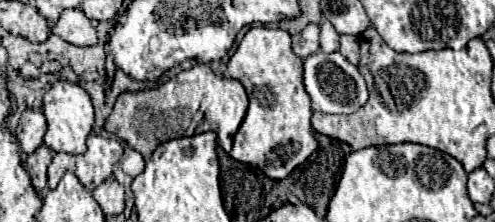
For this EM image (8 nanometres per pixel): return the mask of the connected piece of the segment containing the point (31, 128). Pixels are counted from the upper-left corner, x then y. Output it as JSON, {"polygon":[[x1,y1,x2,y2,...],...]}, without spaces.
{"polygon":[[26,108,22,112,20,124,16,128,16,138,20,142,22,152,32,154,42,144,44,134,46,134,46,118,44,118,42,110]]}

